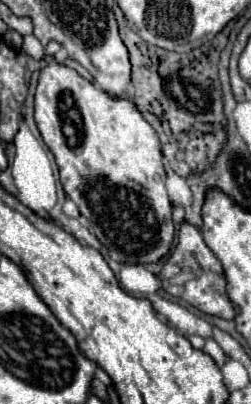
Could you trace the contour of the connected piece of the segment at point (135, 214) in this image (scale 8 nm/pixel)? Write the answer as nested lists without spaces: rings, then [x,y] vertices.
[[[44,58],[44,62],[48,64],[40,72],[34,116],[44,144],[56,158],[66,196],[76,202],[92,234],[110,250],[114,260],[122,264],[156,264],[172,248],[174,224],[172,204],[166,194],[166,172],[160,142],[154,128],[130,100],[110,98],[106,92],[94,88],[92,82],[80,78],[72,68],[58,64],[54,58]]]

